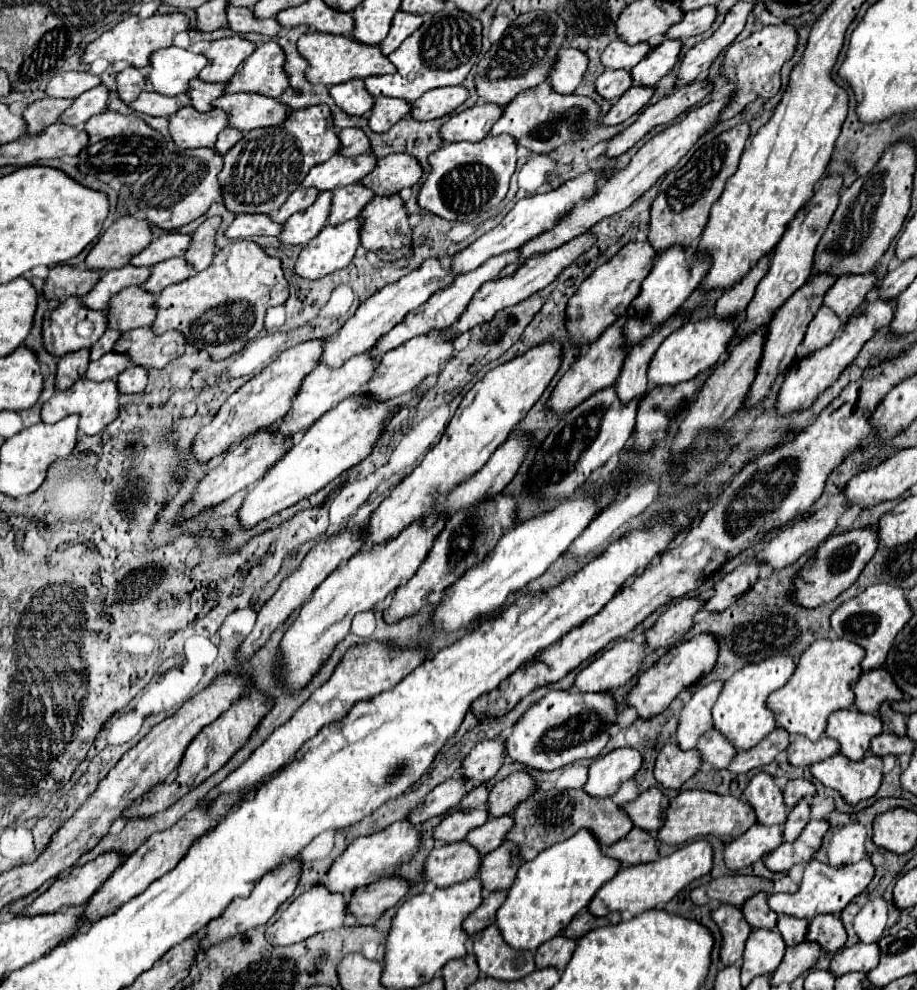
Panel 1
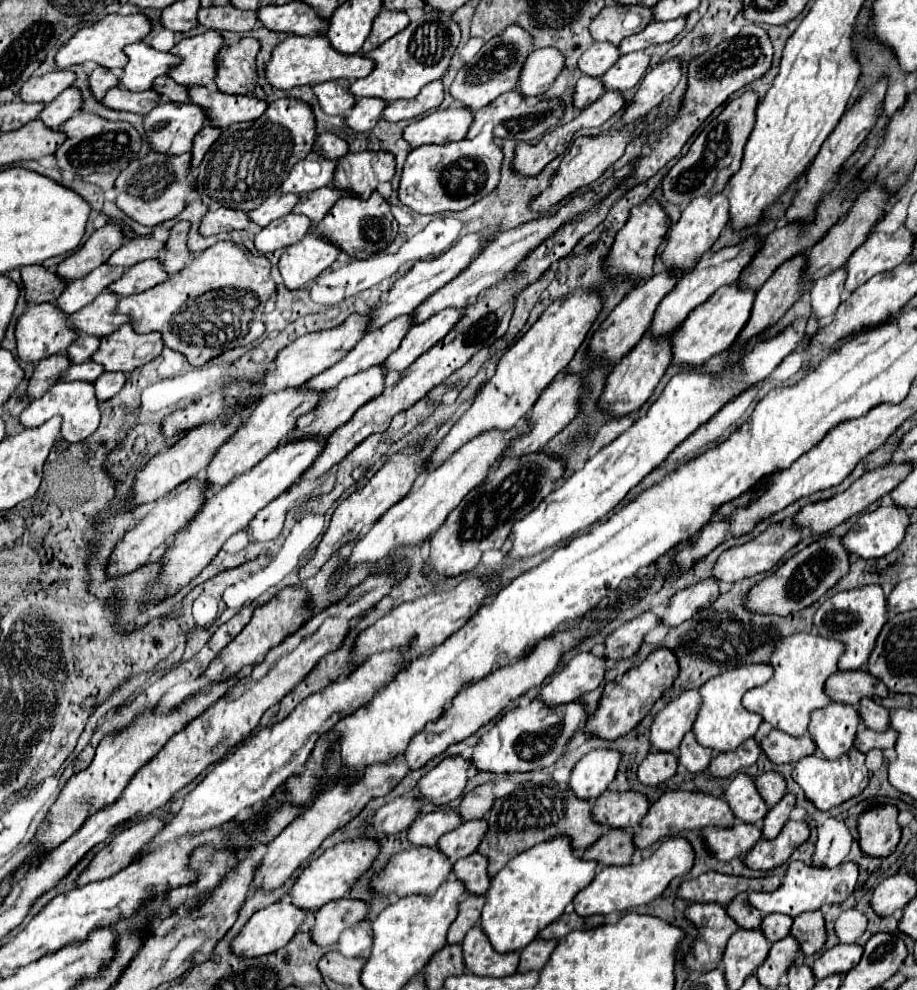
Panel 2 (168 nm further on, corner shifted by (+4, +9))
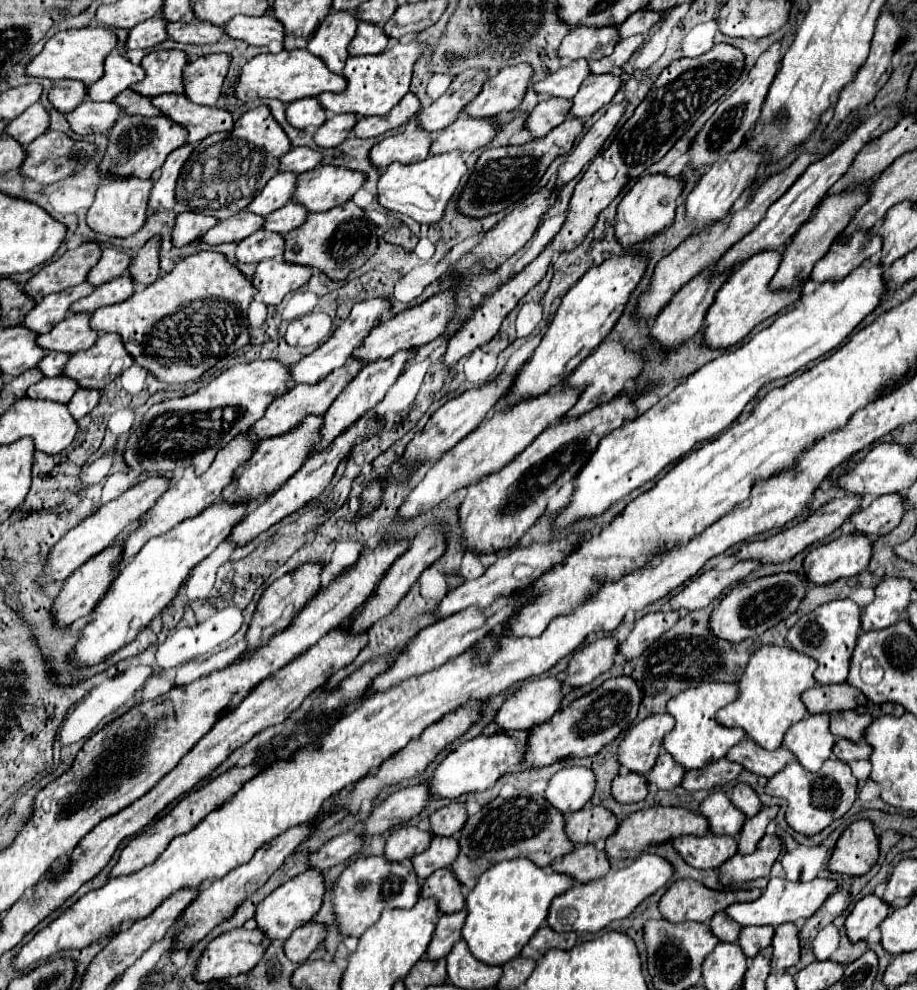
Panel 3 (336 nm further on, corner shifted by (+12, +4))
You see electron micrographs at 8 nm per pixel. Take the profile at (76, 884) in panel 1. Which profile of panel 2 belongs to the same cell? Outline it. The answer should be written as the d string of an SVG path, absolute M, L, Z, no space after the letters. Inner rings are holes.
M149 818L149 820L139 820L127 830L123 830L119 836L113 838L113 842L101 850L89 864L89 868L79 876L77 886L95 882L95 880L105 880L123 868L127 868L131 862L141 856L141 850L163 830L167 824L167 818Z

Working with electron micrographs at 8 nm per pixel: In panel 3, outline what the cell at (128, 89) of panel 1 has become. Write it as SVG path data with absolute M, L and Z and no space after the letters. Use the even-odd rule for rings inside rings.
M61 79L53 83L53 89L49 91L49 99L55 109L69 113L85 99L85 91L87 91L85 83L77 79Z

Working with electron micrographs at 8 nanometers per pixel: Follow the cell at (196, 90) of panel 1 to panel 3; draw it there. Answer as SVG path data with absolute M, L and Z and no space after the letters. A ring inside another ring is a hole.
M133 89L121 91L121 95L117 95L115 103L119 103L127 115L145 115L145 117L159 115L157 107L153 107L153 97L137 95L137 91L133 91Z

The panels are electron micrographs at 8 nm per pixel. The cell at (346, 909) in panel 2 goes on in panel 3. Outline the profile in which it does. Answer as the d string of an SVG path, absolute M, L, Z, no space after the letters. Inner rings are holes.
M309 921L309 923L297 927L297 931L293 931L293 935L285 941L285 955L293 963L305 961L319 945L323 945L325 929L327 927L317 921Z

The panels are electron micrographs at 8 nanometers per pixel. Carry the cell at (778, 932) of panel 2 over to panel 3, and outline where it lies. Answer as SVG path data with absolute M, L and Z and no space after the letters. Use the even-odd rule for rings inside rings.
M743 927L739 935L739 945L747 957L755 957L763 947L771 945L775 927Z

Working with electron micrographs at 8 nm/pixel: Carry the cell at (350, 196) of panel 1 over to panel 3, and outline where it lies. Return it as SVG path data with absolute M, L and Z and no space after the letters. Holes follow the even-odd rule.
M289 201L285 207L269 213L269 217L265 217L265 225L263 229L267 231L279 231L279 233L289 233L293 231L297 225L305 223L309 211L305 211L305 207L301 207L301 203L293 203Z

